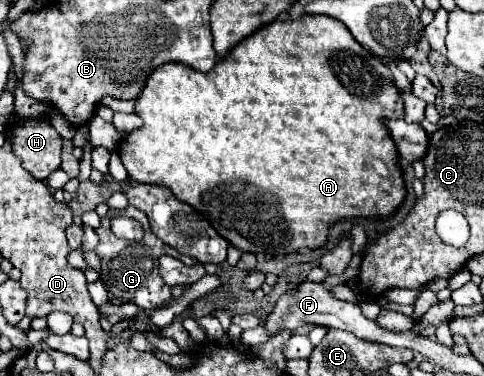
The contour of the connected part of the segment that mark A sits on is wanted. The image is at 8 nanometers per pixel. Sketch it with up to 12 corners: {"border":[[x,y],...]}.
{"border":[[328,16],[154,70],[128,176],[242,252],[406,198],[392,72]]}

